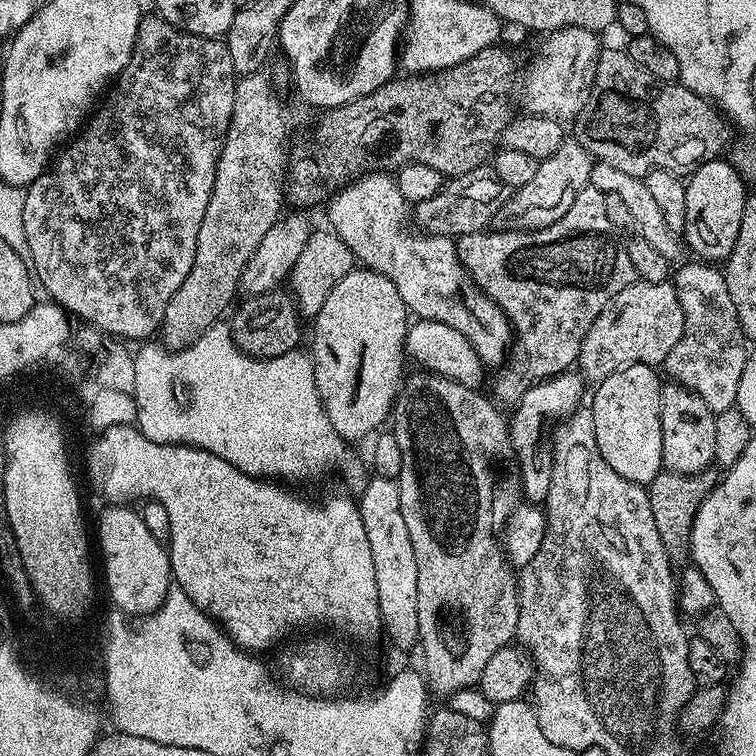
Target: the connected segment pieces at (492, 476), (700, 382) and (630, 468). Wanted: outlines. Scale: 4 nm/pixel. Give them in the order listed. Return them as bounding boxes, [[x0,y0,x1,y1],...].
[[390,374,521,693],[662,262,750,413],[590,364,664,485]]

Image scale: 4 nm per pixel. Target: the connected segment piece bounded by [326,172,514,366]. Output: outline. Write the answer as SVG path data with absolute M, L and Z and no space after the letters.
M369 172L357 177L351 183L345 184L327 201L327 208L328 220L332 223L329 224L331 231L336 232L338 238L346 242L346 246L350 246L353 257L363 267L371 272L382 274L390 278L390 282L394 282L398 294L402 294L402 302L413 317L421 320L437 320L446 326L454 326L454 330L458 330L458 334L462 334L462 338L466 338L466 342L474 346L482 365L499 366L504 363L514 333L503 310L469 279L460 265L453 237L432 236L427 230L415 232L412 229L410 205L406 198L402 198L402 190L398 190L395 179L391 175L384 172Z

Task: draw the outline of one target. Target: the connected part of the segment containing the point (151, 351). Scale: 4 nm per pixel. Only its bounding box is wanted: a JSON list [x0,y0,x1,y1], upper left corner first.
[132,322,366,490]

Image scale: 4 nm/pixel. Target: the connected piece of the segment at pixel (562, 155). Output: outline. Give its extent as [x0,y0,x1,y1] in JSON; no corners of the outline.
[494,138,594,232]

